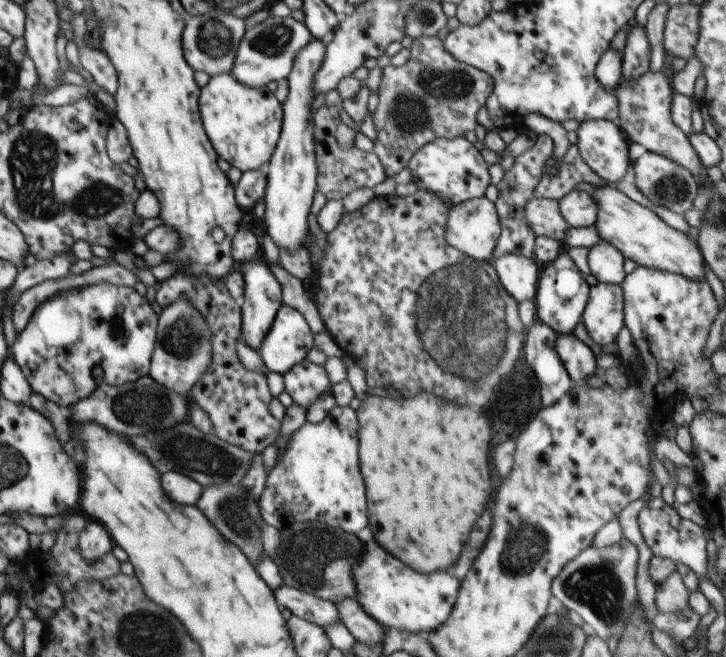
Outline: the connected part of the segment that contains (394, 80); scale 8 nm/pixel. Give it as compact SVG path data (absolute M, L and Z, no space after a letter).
M436 35L421 36L406 42L411 49L410 59L400 67L388 65L383 68L378 93L378 106L374 112L374 123L378 139L374 141L374 152L378 155L386 177L393 177L407 167L417 150L434 139L452 140L463 137L478 126L478 111L490 95L491 79L486 72L456 60L446 50L445 44Z

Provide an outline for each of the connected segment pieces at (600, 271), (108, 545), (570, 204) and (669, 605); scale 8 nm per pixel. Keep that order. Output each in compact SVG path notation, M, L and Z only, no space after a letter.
M609 242L595 244L588 252L591 273L600 283L622 284L627 275L624 273L624 258L618 248Z
M89 519L87 527L79 532L79 552L87 563L93 563L105 554L112 553L113 546L109 532L97 521Z
M574 189L563 196L559 207L570 227L589 227L597 221L598 205L593 196L584 190Z
M677 569L655 587L655 592L655 603L659 612L678 614L690 608L688 605L690 591L684 585Z

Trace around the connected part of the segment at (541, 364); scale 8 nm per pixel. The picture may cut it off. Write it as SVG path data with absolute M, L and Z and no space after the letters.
M537 322L527 331L524 356L541 385L544 407L552 406L573 387L574 382L565 370L562 359L555 349L558 334L547 324Z

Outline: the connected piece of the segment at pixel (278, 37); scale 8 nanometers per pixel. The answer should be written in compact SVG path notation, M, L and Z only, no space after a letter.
M267 17L246 31L237 48L236 60L231 70L239 83L251 89L266 87L268 82L286 78L293 67L296 53L310 42L314 36L305 23L293 17Z

